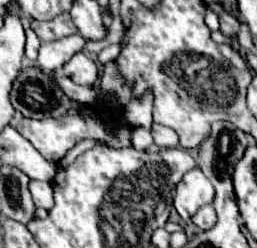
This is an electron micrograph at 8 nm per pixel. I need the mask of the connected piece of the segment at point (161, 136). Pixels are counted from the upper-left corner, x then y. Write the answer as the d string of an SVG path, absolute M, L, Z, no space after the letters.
M153 122L153 126L151 126L151 136L153 136L153 142L155 142L157 146L161 146L161 148L173 148L173 146L179 144L177 134L175 134L171 128L161 126L161 124L157 124L157 122Z

